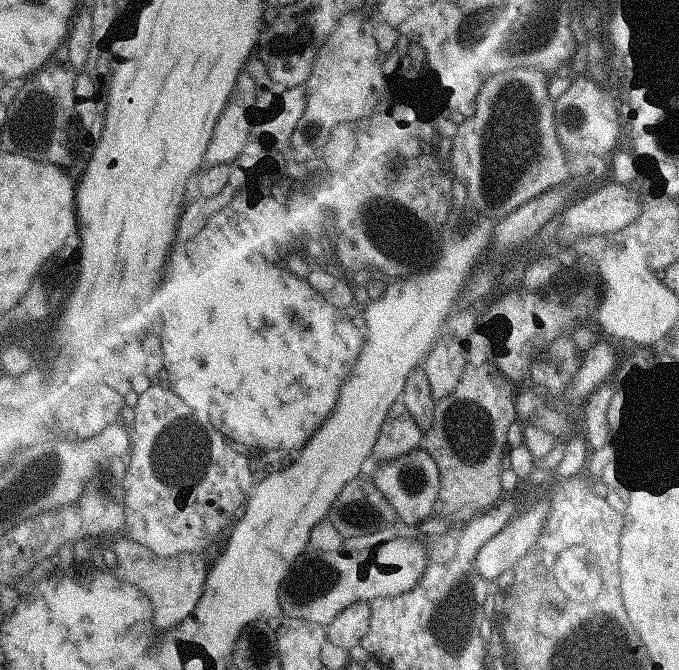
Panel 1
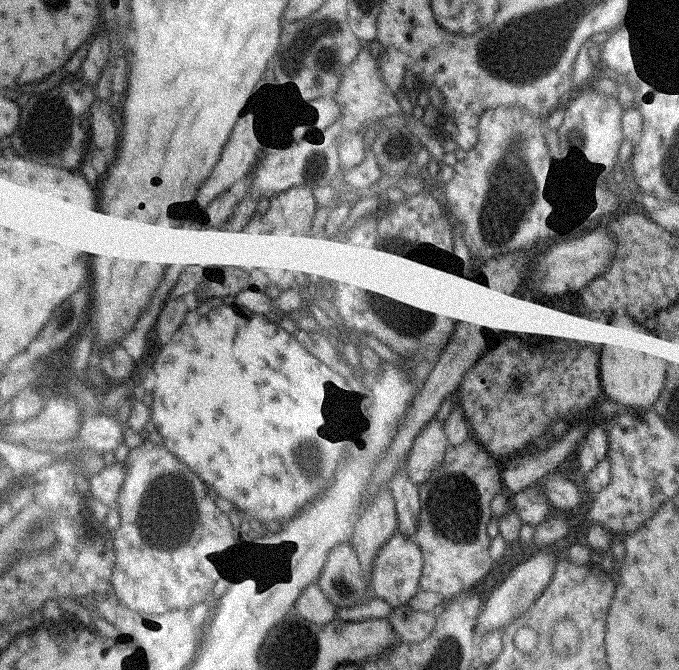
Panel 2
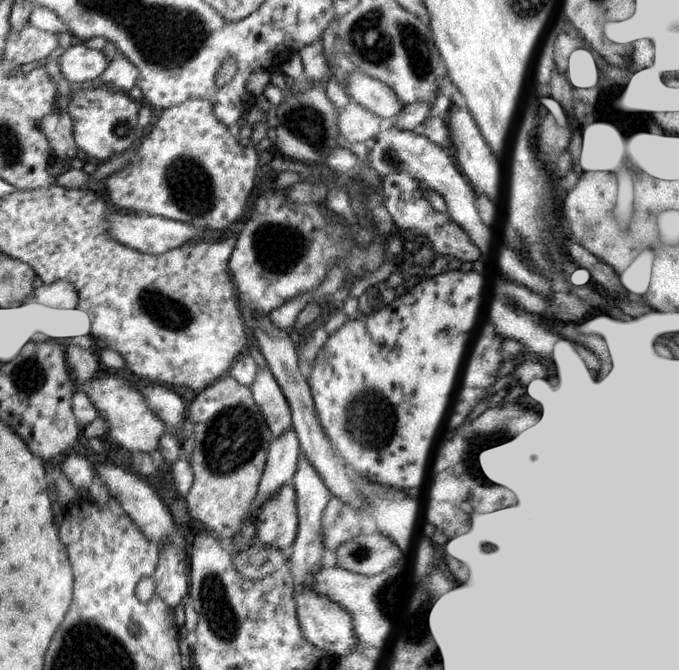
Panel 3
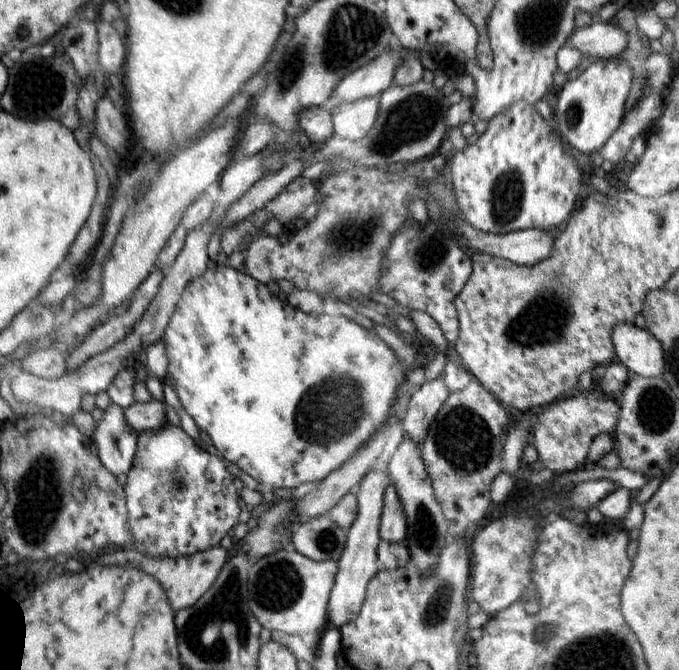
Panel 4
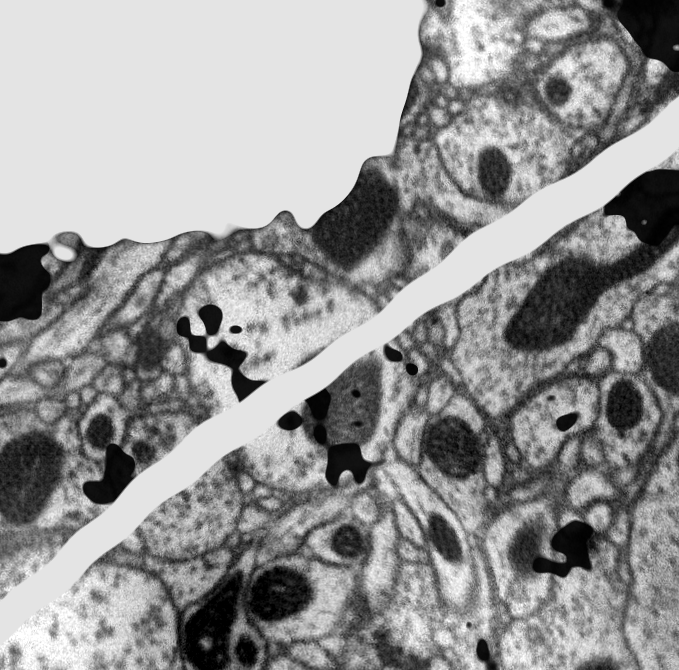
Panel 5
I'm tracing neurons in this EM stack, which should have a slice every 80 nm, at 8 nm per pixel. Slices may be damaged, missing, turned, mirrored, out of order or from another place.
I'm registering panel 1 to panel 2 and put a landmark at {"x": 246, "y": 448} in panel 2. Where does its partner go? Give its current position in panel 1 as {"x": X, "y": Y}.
{"x": 256, "y": 393}

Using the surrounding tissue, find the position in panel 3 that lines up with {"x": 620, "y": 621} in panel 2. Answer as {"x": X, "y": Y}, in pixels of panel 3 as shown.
{"x": 56, "y": 557}

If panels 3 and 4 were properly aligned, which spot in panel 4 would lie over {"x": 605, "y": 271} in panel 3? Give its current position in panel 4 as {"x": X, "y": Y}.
{"x": 68, "y": 254}

